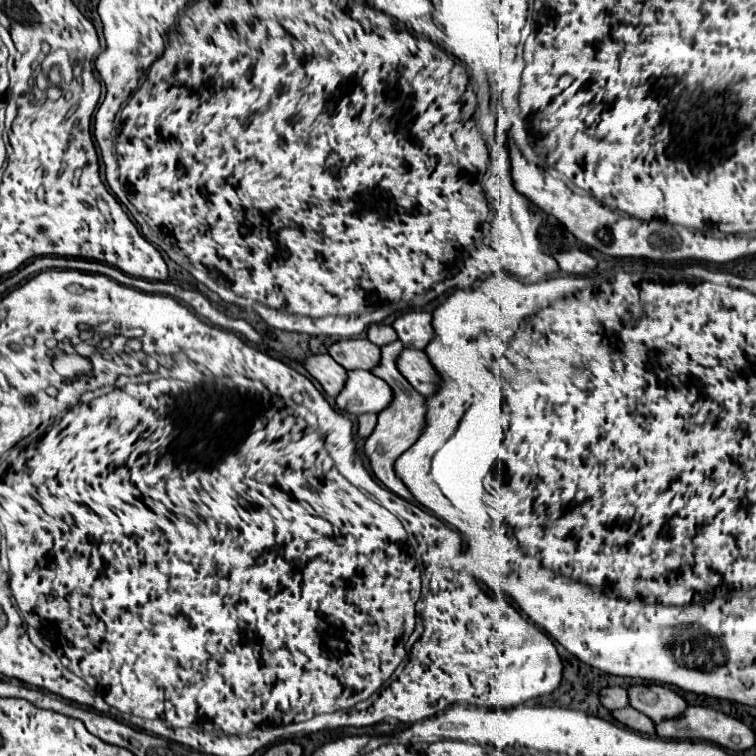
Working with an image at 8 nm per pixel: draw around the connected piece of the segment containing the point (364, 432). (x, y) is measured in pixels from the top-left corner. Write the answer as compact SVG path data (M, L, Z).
M361 414L359 416L359 436L369 438L377 424L377 414Z

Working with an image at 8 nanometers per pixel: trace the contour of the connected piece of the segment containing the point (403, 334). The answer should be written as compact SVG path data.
M423 310L407 312L407 314L399 316L391 326L395 328L395 332L405 348L423 350L429 344L429 340L433 338L431 314L423 312Z

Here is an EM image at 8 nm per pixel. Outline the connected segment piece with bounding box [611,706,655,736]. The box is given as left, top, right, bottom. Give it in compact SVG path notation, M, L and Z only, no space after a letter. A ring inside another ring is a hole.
M627 706L627 708L621 708L621 710L613 710L611 716L621 722L623 726L635 730L635 732L641 732L641 734L649 734L649 736L655 736L655 724L643 716L641 712L635 712L635 708Z

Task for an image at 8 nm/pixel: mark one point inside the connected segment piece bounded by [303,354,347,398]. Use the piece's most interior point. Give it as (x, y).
(329, 374)

